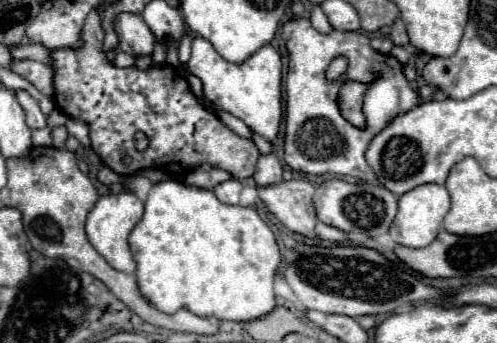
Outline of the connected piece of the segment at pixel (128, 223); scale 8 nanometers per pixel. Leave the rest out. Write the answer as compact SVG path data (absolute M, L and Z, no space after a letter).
M107 193L99 197L93 211L87 215L85 231L91 241L91 245L101 253L101 257L117 271L123 273L135 273L135 259L129 249L129 233L137 225L137 221L143 217L143 201L135 193Z

